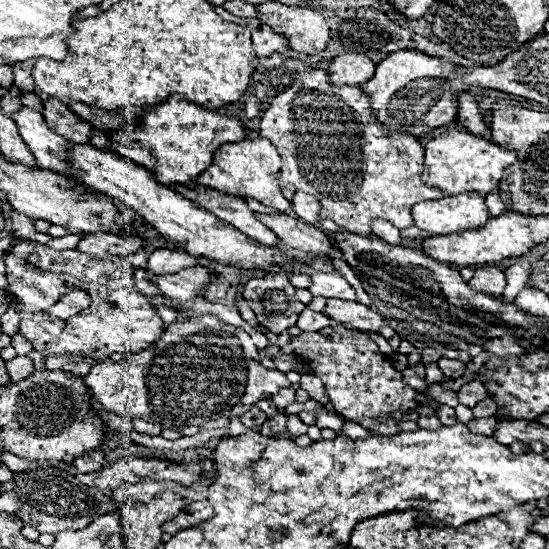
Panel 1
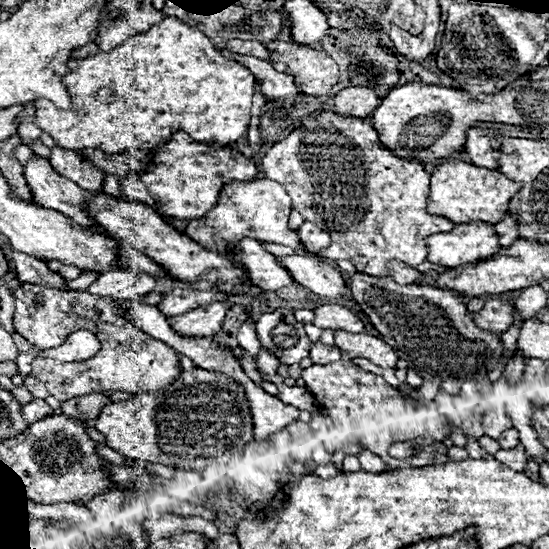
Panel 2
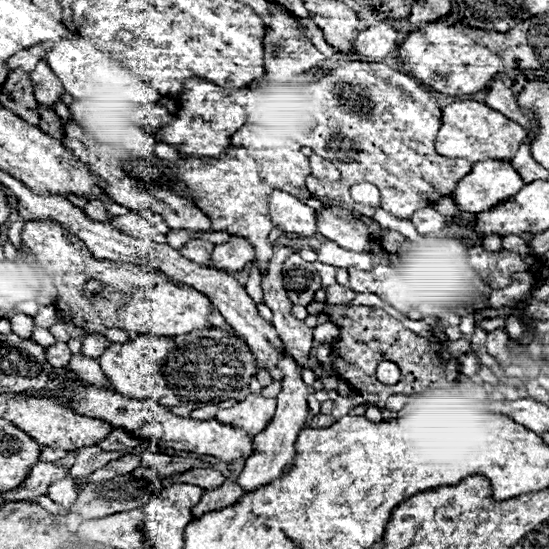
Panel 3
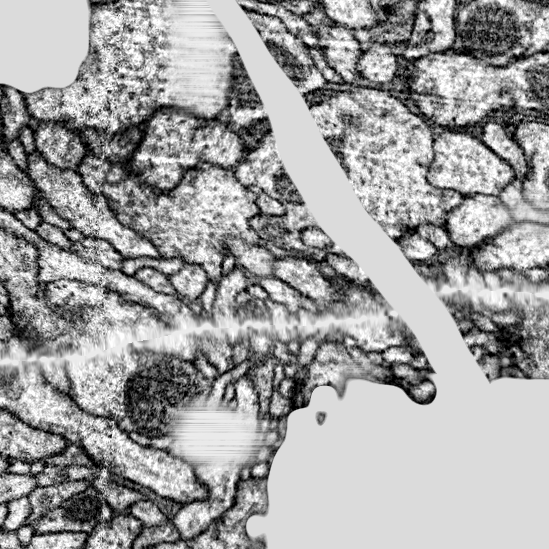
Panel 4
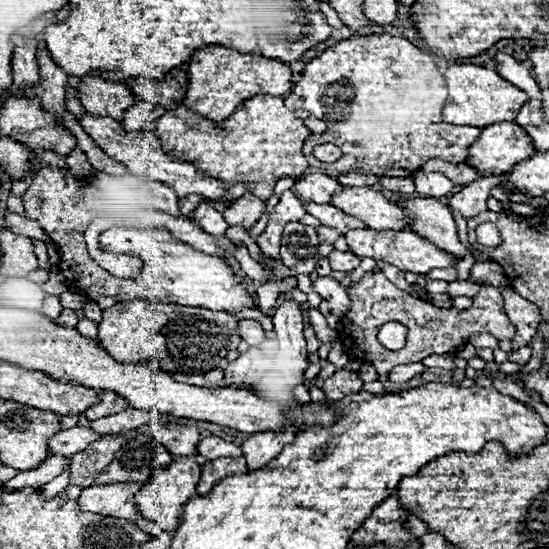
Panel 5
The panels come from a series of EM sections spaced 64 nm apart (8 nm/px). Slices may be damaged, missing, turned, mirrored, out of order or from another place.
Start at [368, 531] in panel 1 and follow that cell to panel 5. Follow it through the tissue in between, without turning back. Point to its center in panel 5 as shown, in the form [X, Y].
[491, 505]

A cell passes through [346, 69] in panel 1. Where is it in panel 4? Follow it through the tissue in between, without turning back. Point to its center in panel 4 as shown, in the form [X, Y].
[379, 65]

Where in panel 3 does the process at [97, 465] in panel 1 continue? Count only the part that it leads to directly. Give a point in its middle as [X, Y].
[119, 440]

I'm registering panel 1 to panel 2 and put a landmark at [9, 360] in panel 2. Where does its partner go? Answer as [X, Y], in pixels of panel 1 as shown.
[0, 315]

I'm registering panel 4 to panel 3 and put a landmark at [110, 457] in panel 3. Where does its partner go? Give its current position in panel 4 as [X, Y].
[66, 475]

